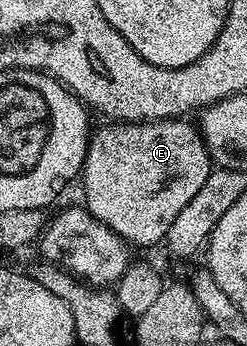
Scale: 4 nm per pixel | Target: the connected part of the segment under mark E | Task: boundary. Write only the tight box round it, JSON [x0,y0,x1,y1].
[83,118,213,247]

